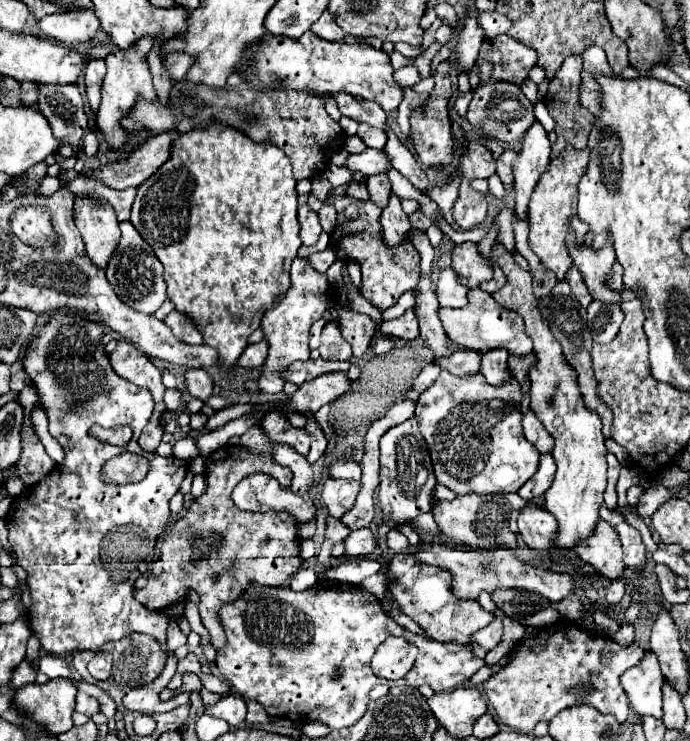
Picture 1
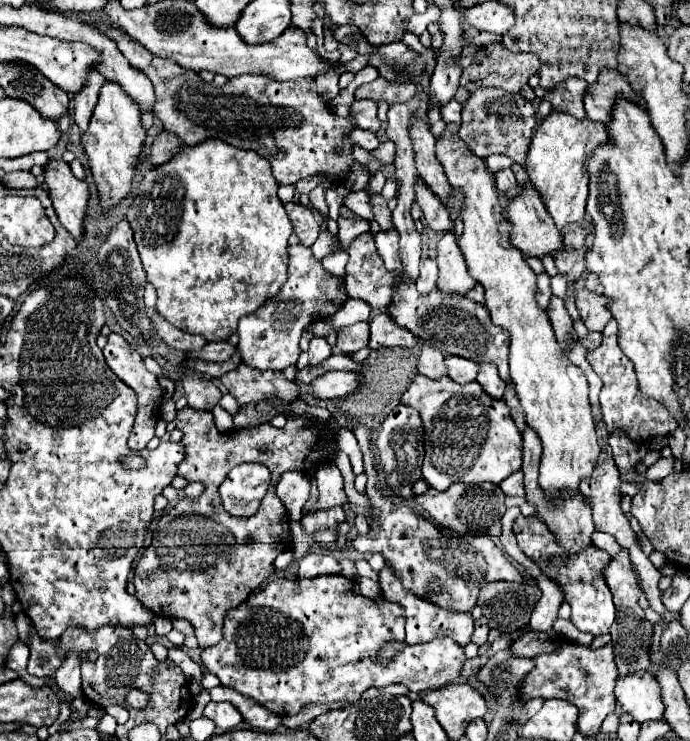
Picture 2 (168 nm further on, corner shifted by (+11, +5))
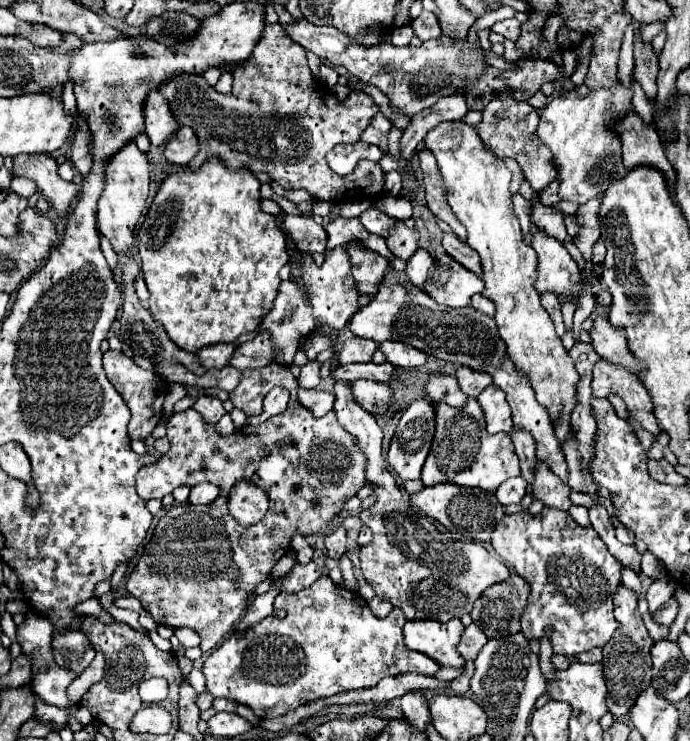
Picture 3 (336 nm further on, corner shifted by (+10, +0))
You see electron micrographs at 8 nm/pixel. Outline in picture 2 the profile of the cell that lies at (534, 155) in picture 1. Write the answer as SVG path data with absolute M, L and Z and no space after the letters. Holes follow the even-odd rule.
M531 185L523 187L521 195L517 195L515 199L511 199L509 207L507 207L507 221L513 225L511 229L511 243L523 253L523 257L545 257L545 255L555 255L563 249L563 237L559 233L559 229L555 227L553 219L549 219L549 213L541 201L541 197L537 197L535 189Z

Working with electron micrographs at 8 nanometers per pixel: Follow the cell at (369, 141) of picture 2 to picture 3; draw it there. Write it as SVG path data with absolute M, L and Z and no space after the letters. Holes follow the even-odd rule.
M362 140L354 144L339 144L331 150L327 156L327 162L330 168L342 176L351 173L357 163L362 159L378 162L382 158L382 150L374 144L366 144Z

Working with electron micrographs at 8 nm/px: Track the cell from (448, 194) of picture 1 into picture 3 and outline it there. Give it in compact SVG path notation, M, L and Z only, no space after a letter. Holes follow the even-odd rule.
M402 26L402 28L398 28L398 30L392 32L390 42L392 42L394 46L406 46L406 44L410 44L412 36L414 36L412 28L410 28L410 26Z

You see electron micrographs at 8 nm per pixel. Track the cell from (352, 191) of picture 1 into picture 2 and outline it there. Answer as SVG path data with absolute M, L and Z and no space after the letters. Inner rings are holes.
M353 191L345 199L345 207L353 211L359 219L373 221L373 211L371 211L371 197L367 191Z

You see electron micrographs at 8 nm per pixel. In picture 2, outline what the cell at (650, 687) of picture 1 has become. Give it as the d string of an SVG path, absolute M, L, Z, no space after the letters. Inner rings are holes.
M649 671L619 677L615 697L637 723L663 719L665 705L661 701L661 687Z

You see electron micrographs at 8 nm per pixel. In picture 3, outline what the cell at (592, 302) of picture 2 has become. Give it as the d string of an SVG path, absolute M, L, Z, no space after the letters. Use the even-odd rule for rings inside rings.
M596 314L594 324L590 328L590 338L592 338L592 346L598 352L600 358L612 360L614 364L626 366L630 372L638 374L638 370L642 368L642 364L638 362L638 358L630 352L628 342L626 342L626 330L612 326L608 316L604 314Z

